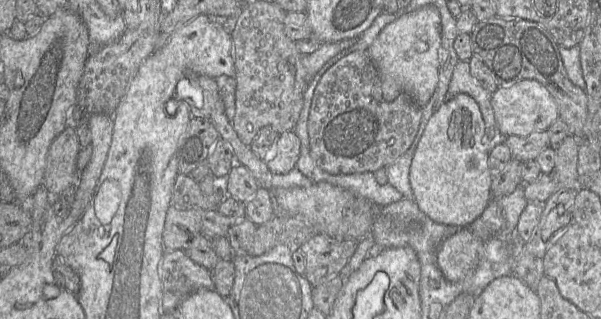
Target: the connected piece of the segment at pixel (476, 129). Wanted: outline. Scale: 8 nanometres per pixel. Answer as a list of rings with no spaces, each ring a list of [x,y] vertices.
[[[460,93],[445,101],[430,117],[417,144],[409,171],[412,198],[436,223],[467,226],[492,199],[489,152],[483,144],[485,123],[477,102]]]

